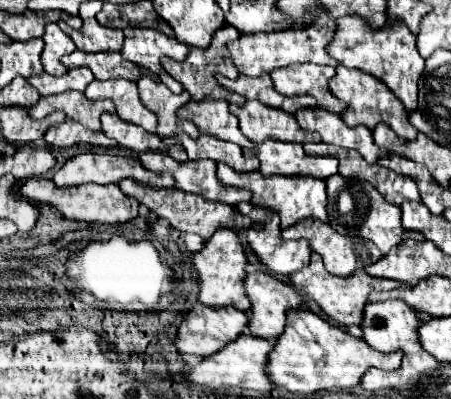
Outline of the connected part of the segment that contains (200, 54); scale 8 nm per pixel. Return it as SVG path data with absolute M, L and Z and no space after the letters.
M225 25L223 29L219 29L219 31L213 35L213 41L211 41L211 45L209 45L207 49L195 49L195 47L191 47L187 61L175 61L175 59L163 57L163 59L161 59L161 65L163 65L163 69L165 69L175 81L179 81L179 83L191 93L191 97L193 97L195 101L203 101L203 97L213 97L213 99L225 99L225 101L235 103L235 105L243 105L245 99L243 99L241 95L237 95L237 93L233 93L233 91L227 91L227 89L221 87L221 85L217 83L217 79L215 79L217 67L231 61L231 53L229 53L229 49L227 49L227 43L233 41L233 39L239 39L239 37L241 37L241 33L239 33L233 25Z

